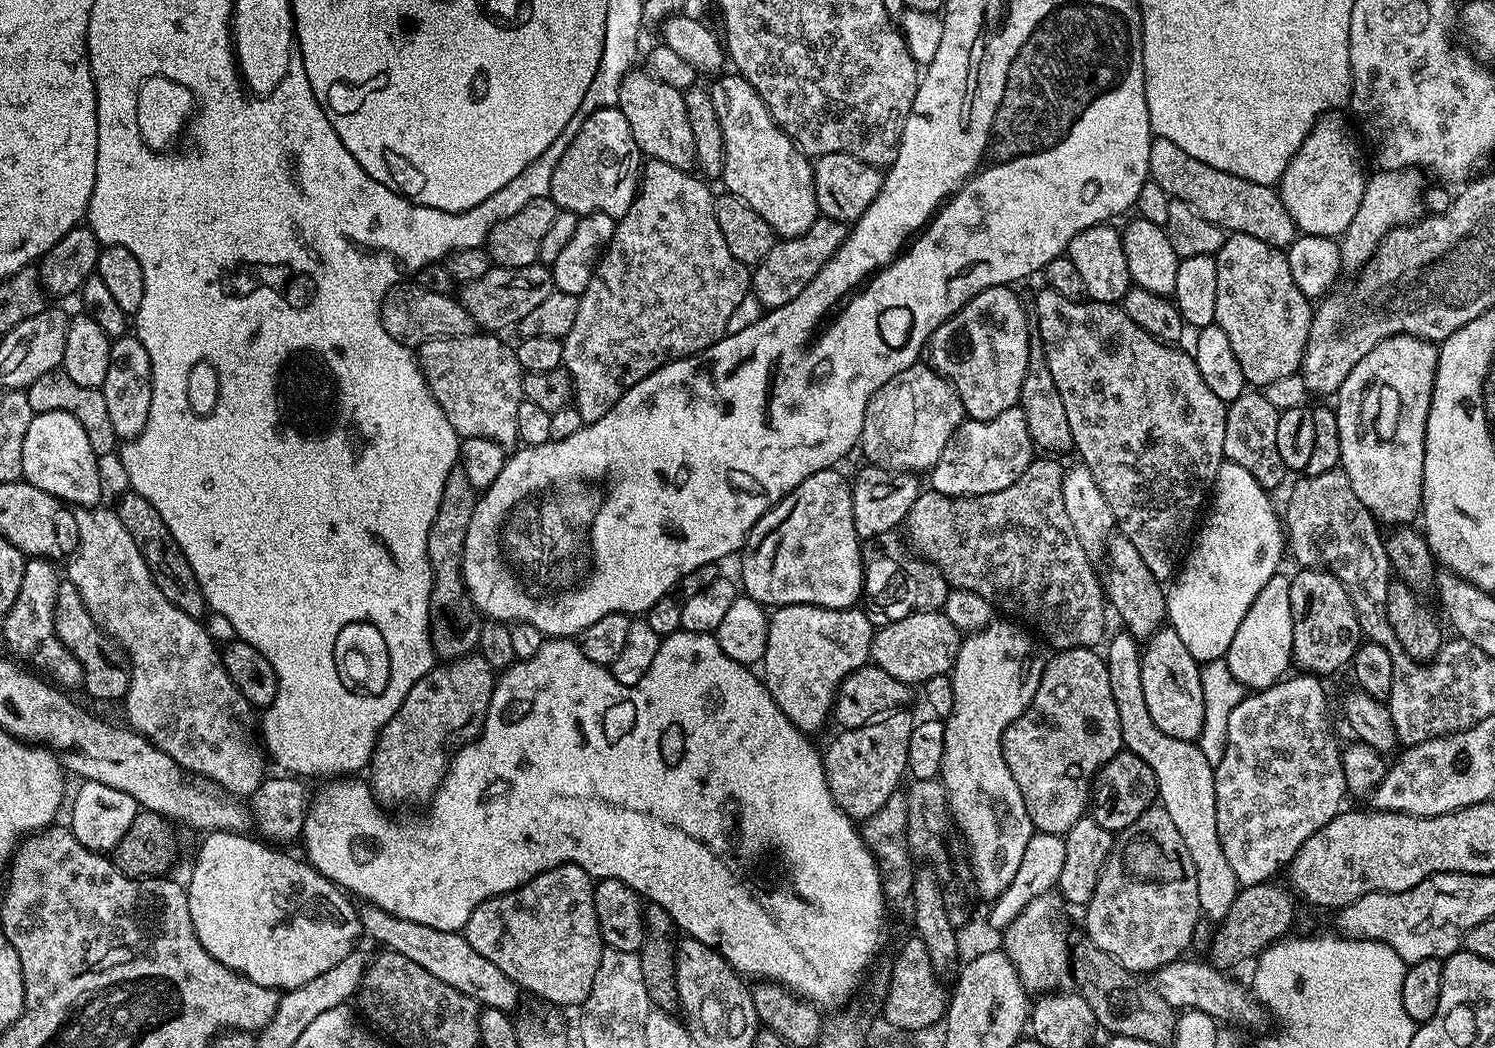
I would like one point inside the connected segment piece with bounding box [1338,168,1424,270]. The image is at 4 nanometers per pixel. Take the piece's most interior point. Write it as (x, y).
(1390, 199)

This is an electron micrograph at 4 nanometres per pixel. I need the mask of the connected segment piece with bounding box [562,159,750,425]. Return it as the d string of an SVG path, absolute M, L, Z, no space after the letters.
M649 159L643 165L634 202L630 206L630 210L626 210L626 214L616 220L616 229L607 248L604 249L604 255L596 264L596 272L590 278L590 286L586 286L586 290L578 297L580 302L578 318L574 318L574 326L570 326L570 334L566 334L563 339L564 362L562 367L572 377L574 406L578 410L578 414L582 414L584 425L598 422L598 418L602 418L602 414L609 412L622 398L622 394L626 394L626 390L638 386L638 382L642 382L642 378L654 374L654 370L675 360L695 356L697 352L714 346L714 342L718 342L728 335L727 323L730 314L734 314L734 309L738 307L738 302L742 302L742 298L750 295L749 265L738 262L738 258L734 258L734 254L730 254L730 246L726 246L726 238L722 238L722 230L718 230L716 196L703 184L705 181L699 175L696 175L697 177L692 175L691 171L676 169L674 166L667 165L666 162L658 160Z

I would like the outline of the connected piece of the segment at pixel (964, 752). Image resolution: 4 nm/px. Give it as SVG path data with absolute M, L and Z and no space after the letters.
M1008 618L1000 619L1004 620L993 619L984 628L969 632L961 639L960 649L950 673L954 686L954 710L944 720L946 750L942 750L942 766L938 777L946 790L948 810L952 813L955 827L967 847L977 879L998 877L1000 872L996 868L1014 870L1022 866L1026 842L1030 842L1034 835L1034 829L1028 823L1022 794L1018 790L1018 782L1014 782L1010 766L1006 766L1006 758L1002 754L1002 738L1010 722L1018 719L1026 706L1030 706L1040 685L1044 664L1036 653L1037 641L1019 623Z

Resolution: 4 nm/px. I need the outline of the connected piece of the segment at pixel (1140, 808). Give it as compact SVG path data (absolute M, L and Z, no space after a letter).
M1121 750L1100 767L1090 784L1090 816L1108 832L1119 834L1136 821L1157 799L1154 770L1138 754Z

